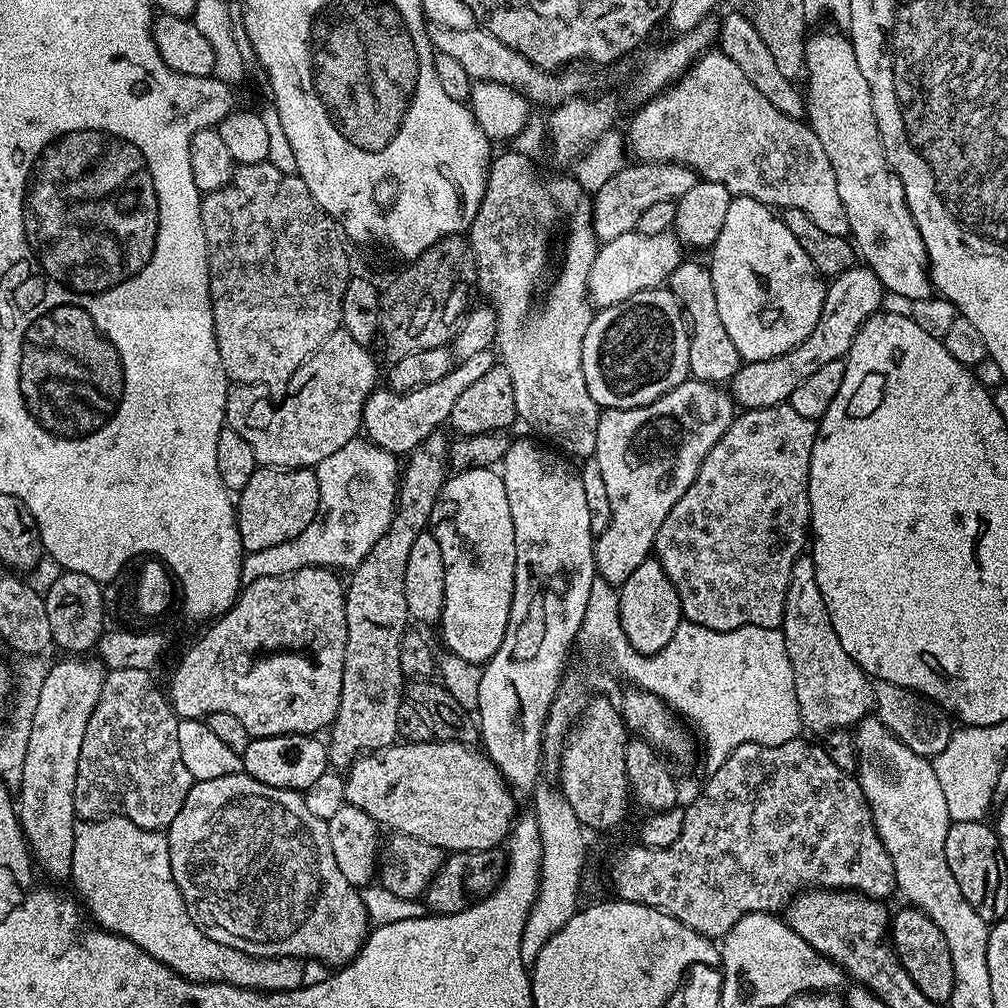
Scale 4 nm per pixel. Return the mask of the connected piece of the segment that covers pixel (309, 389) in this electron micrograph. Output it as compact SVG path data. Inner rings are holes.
M346 331L330 334L330 338L322 342L320 349L288 380L280 404L275 404L268 397L269 389L259 384L229 387L224 415L227 427L233 428L238 434L242 434L242 438L246 438L246 442L250 442L257 465L266 468L315 469L322 458L330 458L330 454L342 450L346 442L361 435L364 407L372 392L378 388L376 360L368 352L371 351Z

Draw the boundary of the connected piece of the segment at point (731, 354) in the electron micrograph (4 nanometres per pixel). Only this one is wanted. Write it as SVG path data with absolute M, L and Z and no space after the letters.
M681 259L674 274L670 274L667 287L672 289L690 325L692 341L690 342L688 370L691 379L705 380L707 384L719 385L731 381L732 375L739 370L742 361L730 334L726 334L726 326L722 323L722 317L718 315L718 301L714 299L711 267L707 263L699 264L696 260Z

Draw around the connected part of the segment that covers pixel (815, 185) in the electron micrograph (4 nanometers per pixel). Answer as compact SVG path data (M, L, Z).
M709 50L703 56L699 56L697 60L692 61L692 67L680 77L674 84L668 85L663 92L659 92L657 96L645 99L644 105L636 112L636 117L628 124L628 132L626 131L626 148L629 153L632 152L637 161L640 162L667 162L669 164L682 164L692 169L697 177L701 180L709 180L710 182L721 183L722 186L731 192L732 196L752 196L758 202L769 206L775 206L777 209L783 210L793 208L794 210L802 210L810 217L810 222L814 222L814 226L818 226L818 230L823 230L826 234L834 234L835 236L847 237L848 219L846 218L846 210L842 206L842 198L838 198L838 182L834 178L834 170L830 166L830 158L826 158L826 154L822 150L822 142L818 142L818 134L814 134L812 125L803 119L795 120L786 114L782 114L778 110L778 106L773 106L764 95L758 91L758 86L754 86L750 82L750 78L746 78L746 74L742 74L742 69L738 66L738 62L734 62L725 52L719 50Z

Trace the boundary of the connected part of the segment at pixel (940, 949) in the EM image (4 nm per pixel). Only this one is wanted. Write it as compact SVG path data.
M904 906L900 913L890 920L892 944L896 947L896 956L900 965L914 978L914 986L926 994L926 998L948 1002L954 990L954 962L950 958L950 946L946 946L946 938L942 938L942 930L930 922L930 918L918 908Z

